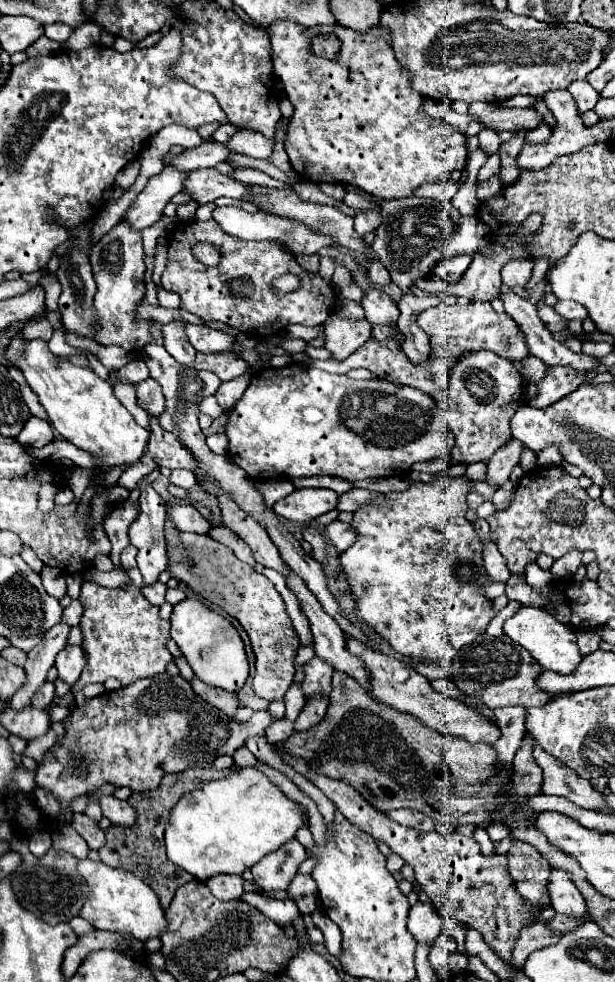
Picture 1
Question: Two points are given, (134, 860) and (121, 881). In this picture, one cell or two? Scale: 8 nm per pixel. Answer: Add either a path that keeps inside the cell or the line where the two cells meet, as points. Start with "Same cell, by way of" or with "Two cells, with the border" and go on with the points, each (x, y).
Two cells, with the border (101, 861), (107, 864), (107, 866), (132, 872), (135, 876), (141, 878), (159, 897), (161, 908), (164, 911)

